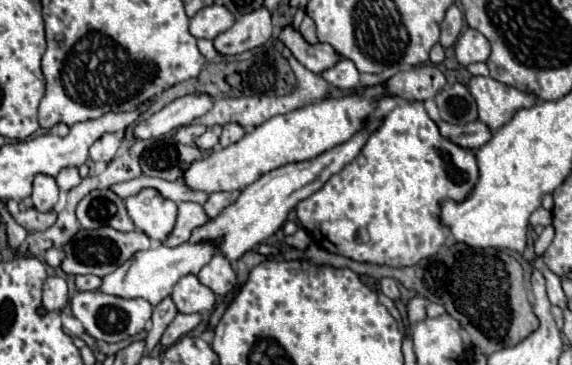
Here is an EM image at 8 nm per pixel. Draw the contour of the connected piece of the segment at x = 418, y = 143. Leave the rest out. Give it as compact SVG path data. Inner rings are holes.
M402 102L382 118L382 124L368 136L354 162L344 166L318 192L296 206L296 216L308 234L326 250L334 250L356 262L406 268L418 264L422 258L434 256L446 244L450 228L442 224L440 204L444 200L464 202L472 194L478 178L480 174L474 152L440 136L424 102Z

